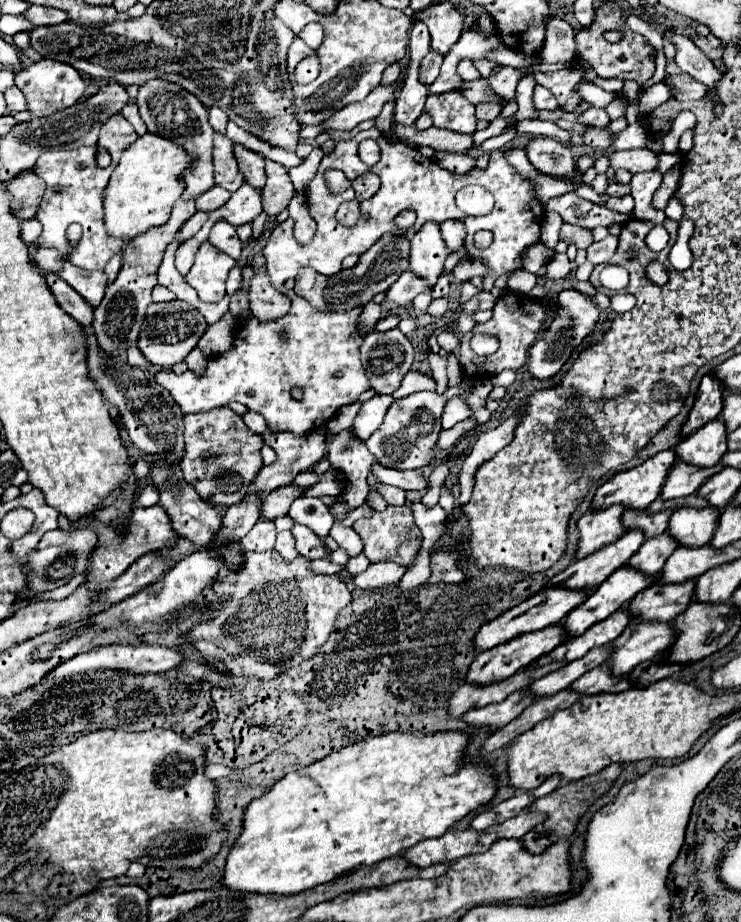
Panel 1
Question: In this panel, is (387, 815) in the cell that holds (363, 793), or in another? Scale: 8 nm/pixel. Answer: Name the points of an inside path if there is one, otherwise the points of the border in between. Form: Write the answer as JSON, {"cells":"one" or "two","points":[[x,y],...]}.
{"cells":"one","points":[[372,805]]}

